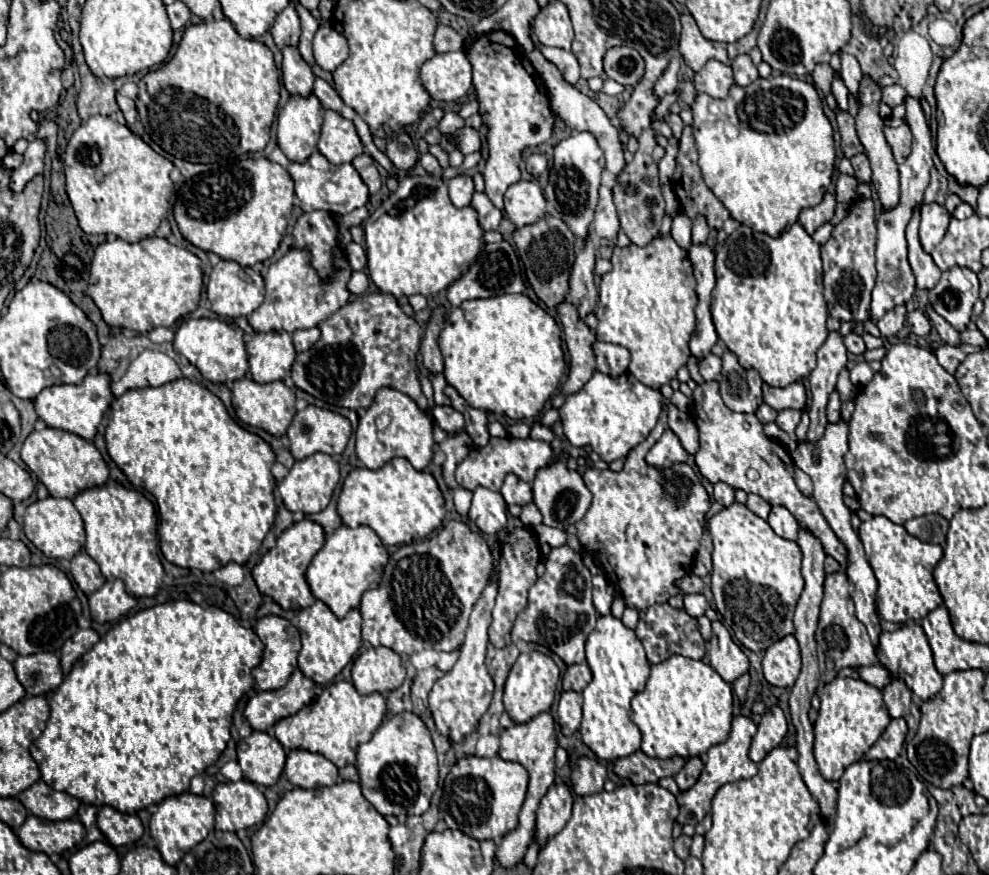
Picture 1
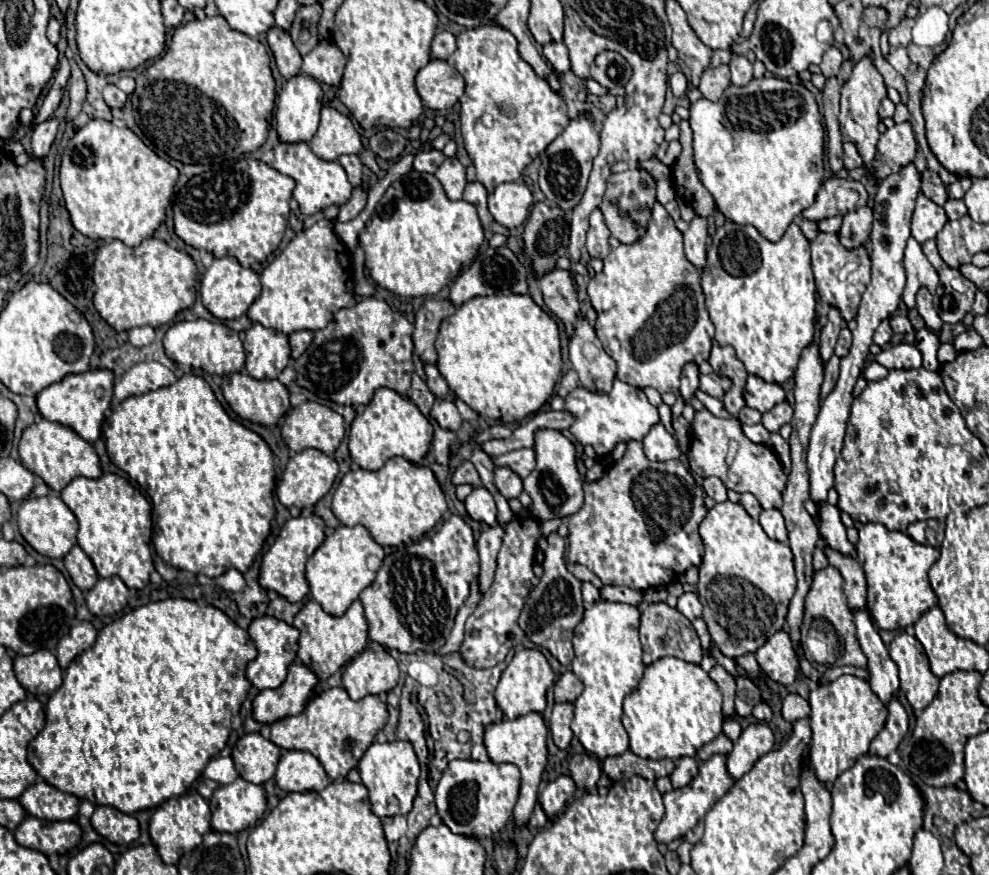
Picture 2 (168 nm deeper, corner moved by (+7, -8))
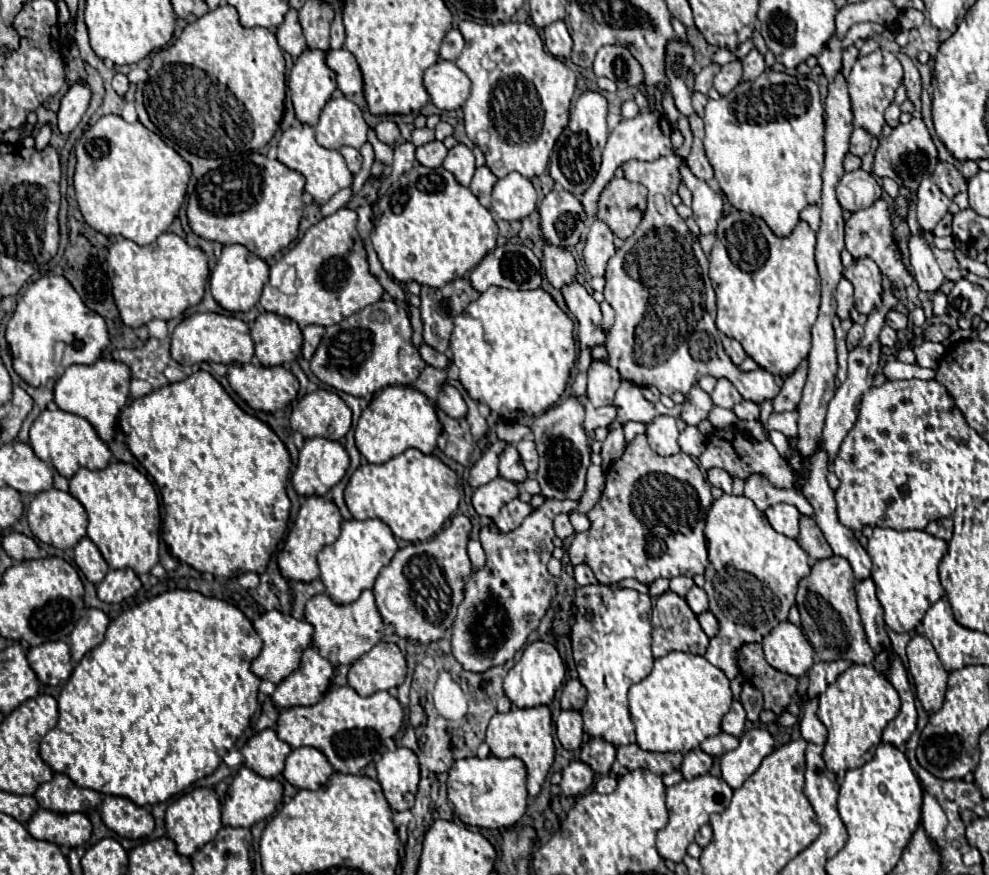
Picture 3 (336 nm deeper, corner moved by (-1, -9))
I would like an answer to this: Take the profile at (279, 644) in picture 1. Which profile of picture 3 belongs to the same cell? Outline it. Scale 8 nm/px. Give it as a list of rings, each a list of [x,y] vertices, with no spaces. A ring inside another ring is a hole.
[[[267,611],[263,613],[255,623],[255,631],[261,635],[263,639],[263,651],[261,655],[251,663],[251,671],[261,677],[267,679],[271,683],[281,683],[285,677],[289,677],[301,661],[303,651],[311,645],[313,639],[313,625],[307,621],[299,621],[289,613],[281,613],[281,611]]]

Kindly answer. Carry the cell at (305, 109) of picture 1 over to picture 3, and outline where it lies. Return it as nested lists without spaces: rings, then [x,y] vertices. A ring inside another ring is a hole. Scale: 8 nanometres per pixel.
[[[311,47],[305,49],[295,59],[289,75],[289,89],[297,119],[301,123],[315,125],[335,87],[335,73],[325,63],[325,51]]]

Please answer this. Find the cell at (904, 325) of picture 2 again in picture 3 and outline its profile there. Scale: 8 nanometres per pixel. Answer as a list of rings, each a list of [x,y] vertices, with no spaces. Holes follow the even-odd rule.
[[[891,309],[891,311],[885,315],[885,325],[889,325],[889,327],[895,329],[895,331],[899,331],[899,329],[907,329],[909,319],[907,319],[907,315]]]

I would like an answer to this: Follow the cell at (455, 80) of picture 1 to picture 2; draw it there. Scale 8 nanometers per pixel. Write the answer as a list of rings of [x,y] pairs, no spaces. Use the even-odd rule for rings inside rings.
[[[431,60],[419,70],[415,84],[423,104],[433,110],[451,108],[465,90],[463,76],[445,60]]]

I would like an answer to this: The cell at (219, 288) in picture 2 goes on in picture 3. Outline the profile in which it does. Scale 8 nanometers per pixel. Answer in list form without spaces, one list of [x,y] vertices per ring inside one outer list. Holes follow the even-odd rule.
[[[235,243],[235,245],[225,245],[223,255],[217,261],[217,267],[211,273],[209,285],[215,301],[227,309],[227,311],[249,311],[261,297],[263,285],[269,281],[269,267],[267,263],[251,253],[247,247]]]

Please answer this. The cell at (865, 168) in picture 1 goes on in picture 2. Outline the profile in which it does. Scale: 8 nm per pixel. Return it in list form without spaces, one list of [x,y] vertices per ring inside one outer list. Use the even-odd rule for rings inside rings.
[[[845,142],[845,144],[843,144],[843,150],[845,150],[845,158],[843,158],[845,170],[853,170],[853,168],[859,168],[859,166],[863,164],[857,148],[855,148],[851,142]]]

